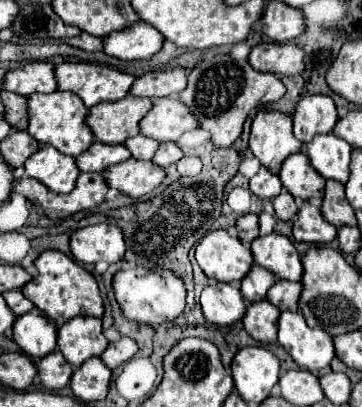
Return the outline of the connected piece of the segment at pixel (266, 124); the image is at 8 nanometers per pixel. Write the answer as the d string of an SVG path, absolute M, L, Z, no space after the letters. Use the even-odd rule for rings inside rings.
M261 110L251 124L249 146L265 168L279 174L281 164L287 156L301 150L301 142L293 136L291 114Z

